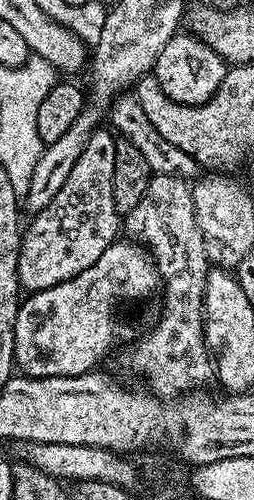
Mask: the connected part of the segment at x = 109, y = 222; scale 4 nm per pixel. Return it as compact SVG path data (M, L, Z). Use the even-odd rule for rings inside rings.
M98 128L86 140L86 148L82 148L82 156L78 156L78 164L74 164L74 169L70 171L70 176L66 176L66 184L62 184L58 196L42 208L40 214L31 219L32 223L27 223L20 239L20 255L18 256L18 280L25 291L35 292L54 288L90 268L102 252L111 242L118 238L118 215L114 208L112 199L112 181L114 180L114 152L116 151L117 139Z

